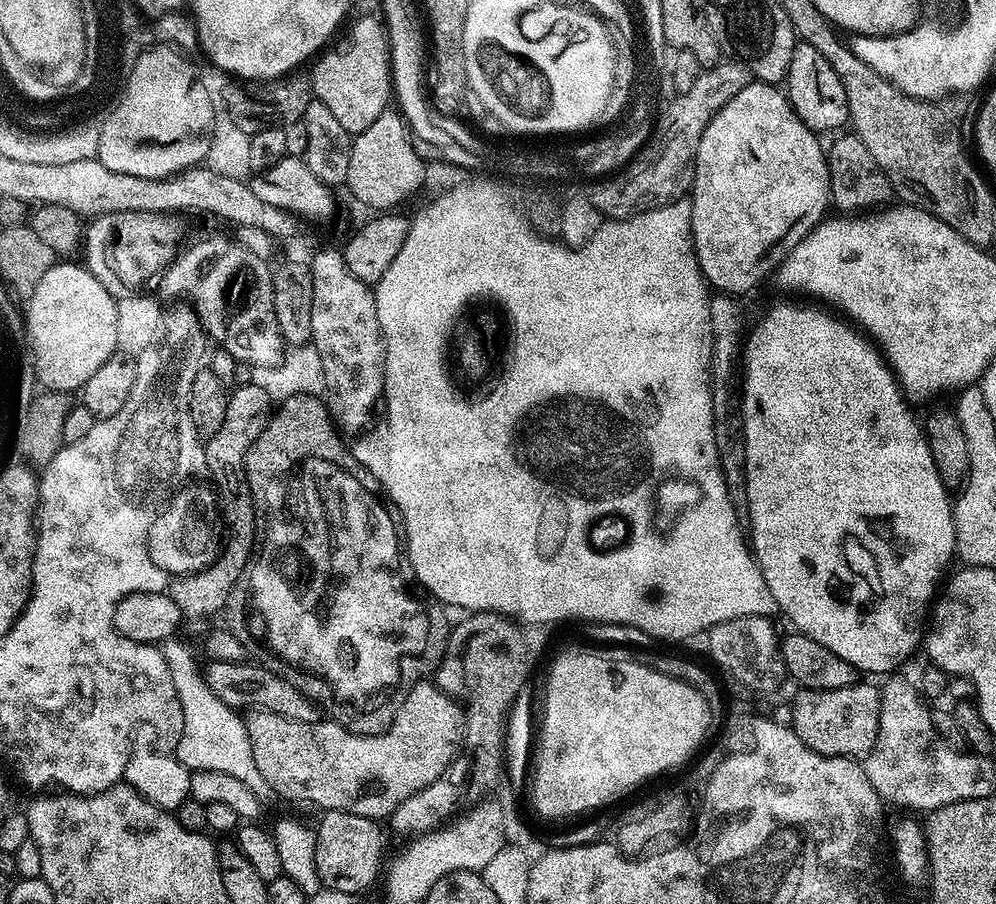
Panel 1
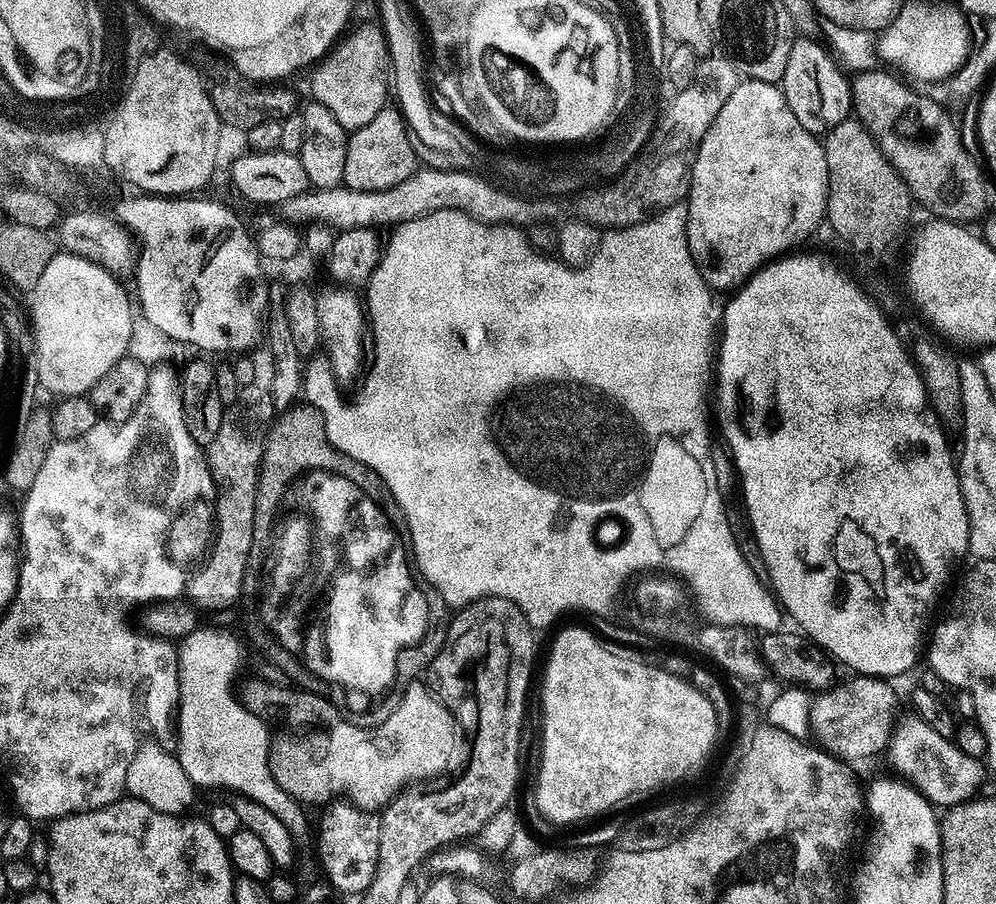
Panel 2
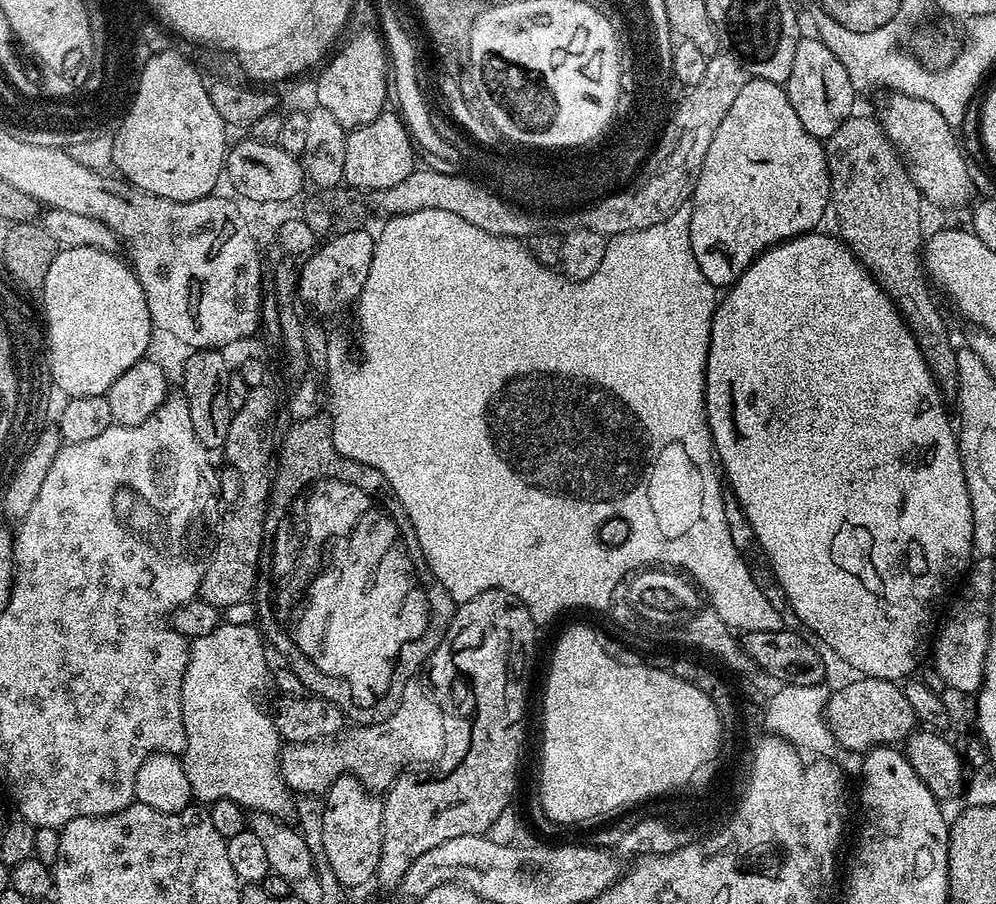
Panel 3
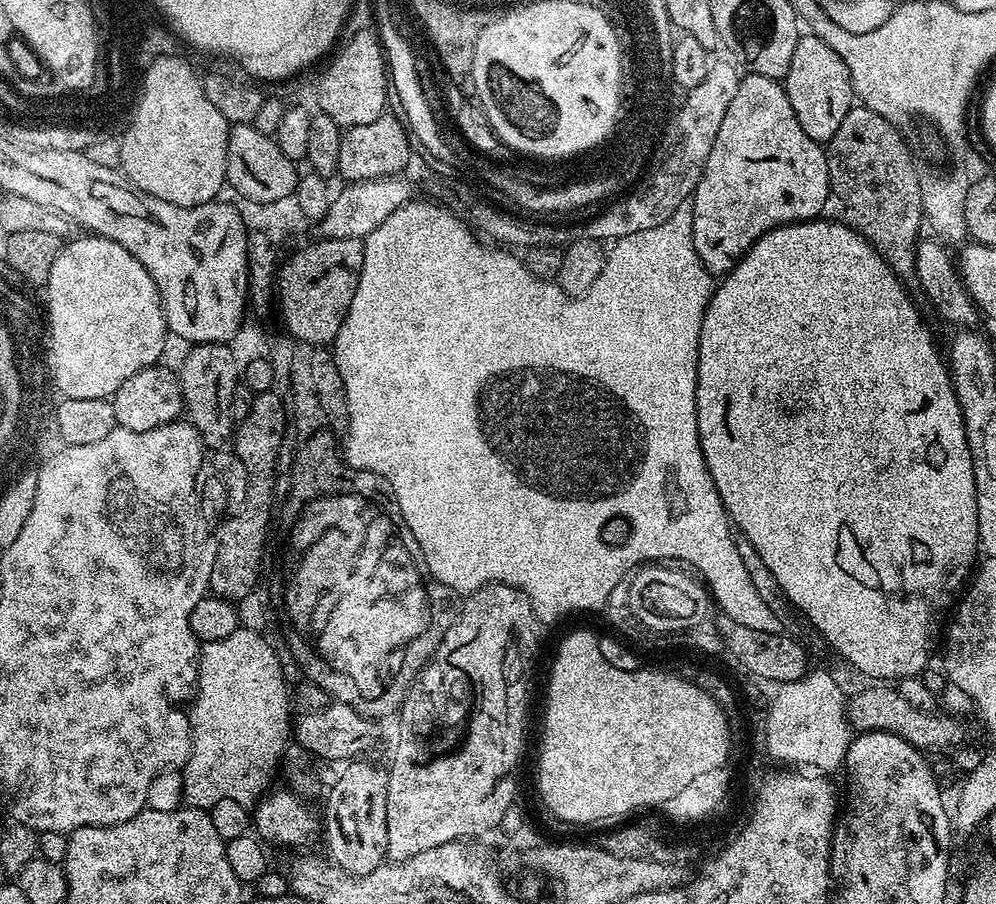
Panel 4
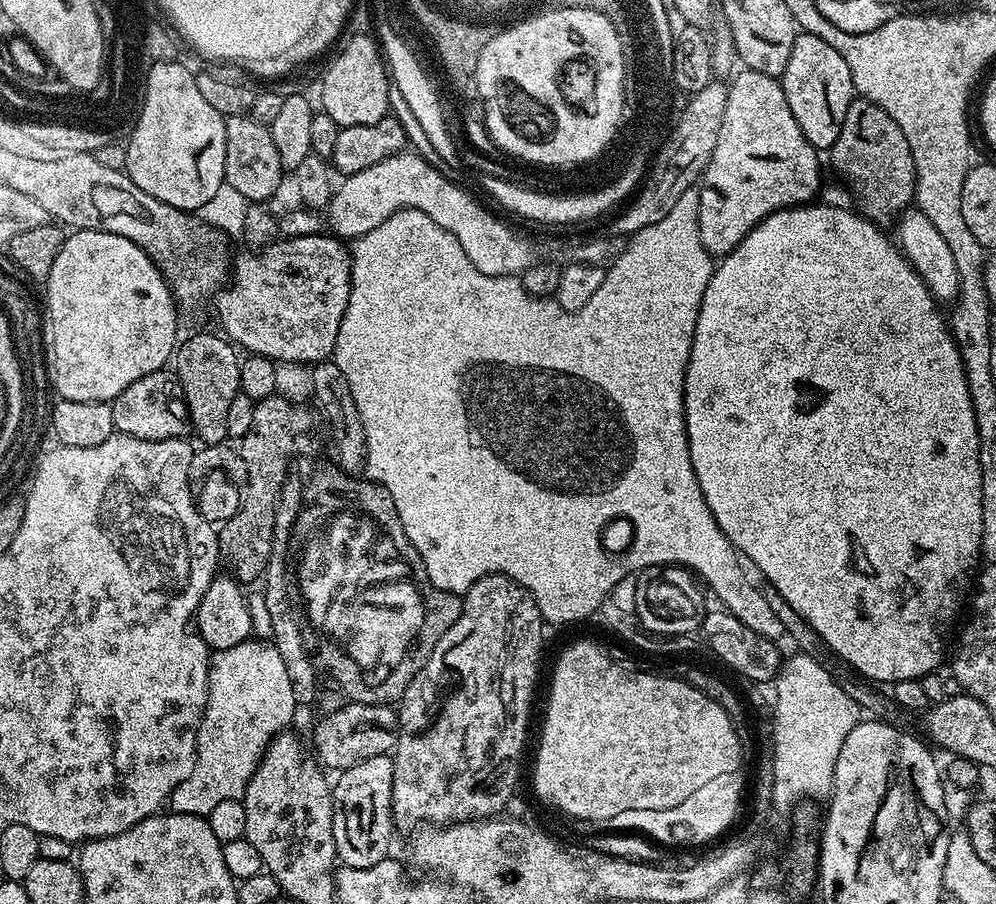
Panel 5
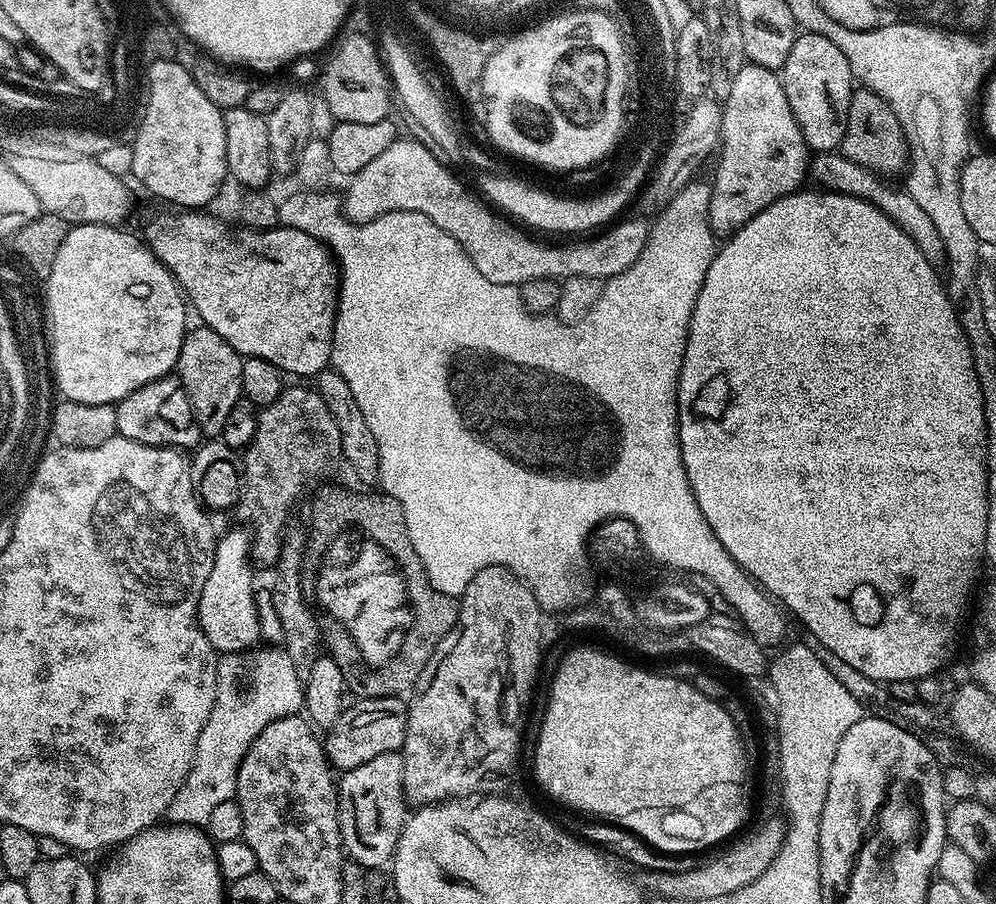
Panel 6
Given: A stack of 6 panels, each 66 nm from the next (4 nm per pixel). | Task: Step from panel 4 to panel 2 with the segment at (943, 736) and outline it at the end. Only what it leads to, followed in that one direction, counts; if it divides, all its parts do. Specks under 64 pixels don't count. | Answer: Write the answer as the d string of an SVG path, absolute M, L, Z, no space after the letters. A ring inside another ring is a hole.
M859 674L853 675L851 678L853 680L848 680L845 684L836 682L827 691L821 691L809 706L808 726L811 735L816 735L815 743L830 755L837 756L839 760L845 762L868 760L871 756L878 755L879 752L881 755L888 747L894 719L898 714L898 711L896 712L896 692L888 685L891 683L887 679Z

